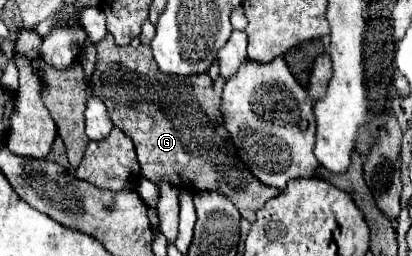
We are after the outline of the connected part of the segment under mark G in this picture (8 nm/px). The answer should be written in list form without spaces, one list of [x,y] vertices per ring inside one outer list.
[[[106,34],[96,44],[96,52],[98,60],[90,78],[84,76],[84,68],[78,60],[66,70],[52,68],[42,58],[32,60],[32,68],[38,72],[42,84],[42,102],[58,126],[72,168],[80,164],[88,144],[84,132],[88,96],[98,96],[106,104],[114,126],[132,138],[142,176],[154,184],[166,180],[188,192],[220,192],[228,196],[250,222],[256,220],[256,210],[260,210],[260,206],[280,194],[278,188],[262,184],[252,172],[248,172],[248,166],[240,160],[236,146],[224,128],[220,102],[226,80],[222,76],[164,76],[152,60],[150,46],[118,46],[112,34]]]

